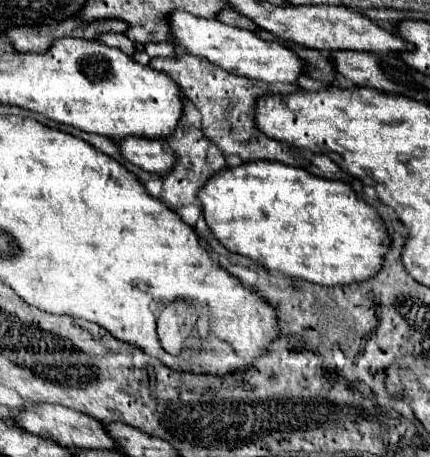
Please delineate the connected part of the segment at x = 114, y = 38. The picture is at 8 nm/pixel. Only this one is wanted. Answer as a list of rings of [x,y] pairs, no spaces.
[[[100,34],[100,36],[96,36],[96,40],[98,40],[100,44],[108,44],[108,46],[112,46],[112,48],[118,48],[118,50],[122,50],[122,52],[128,54],[128,56],[132,56],[136,50],[142,50],[142,48],[144,48],[142,44],[132,42],[132,40],[126,38],[124,34]]]

